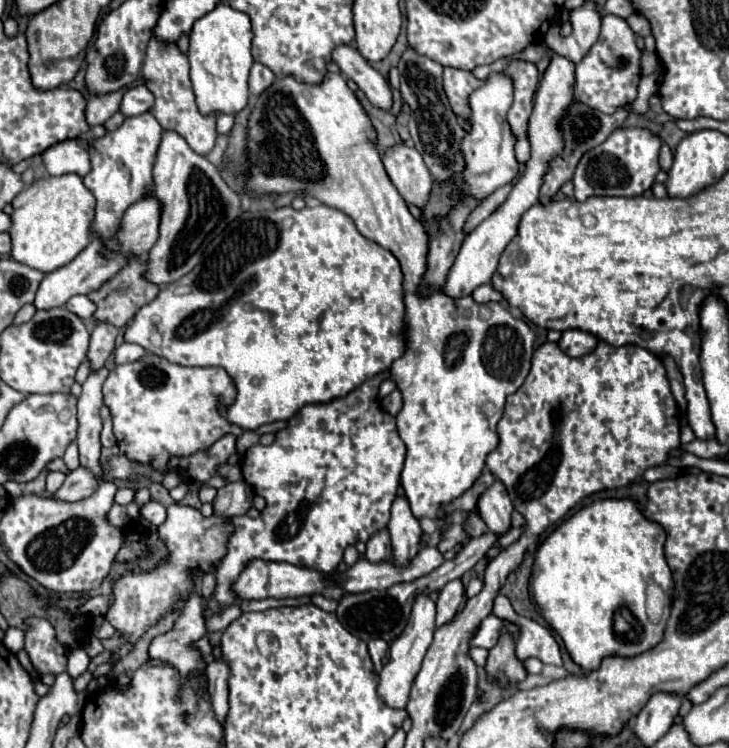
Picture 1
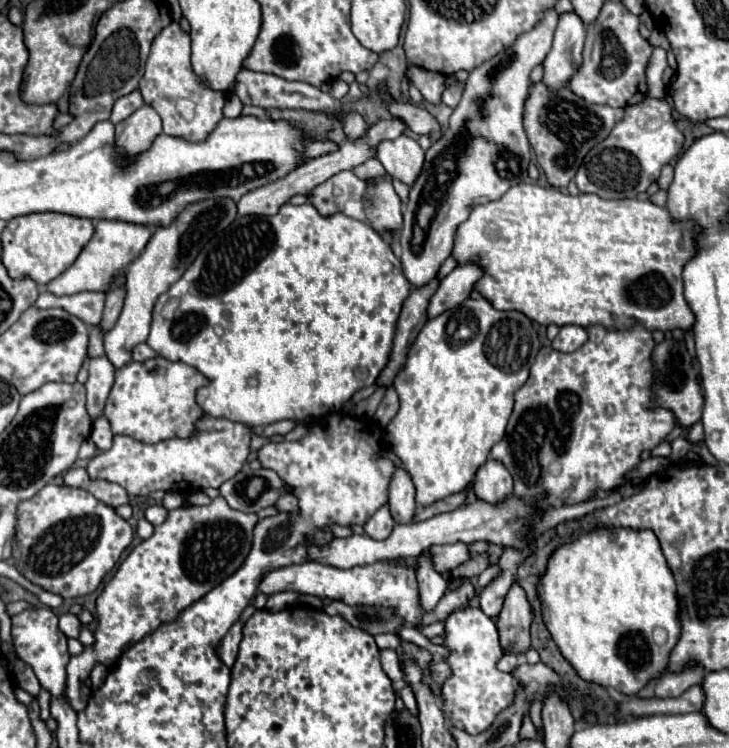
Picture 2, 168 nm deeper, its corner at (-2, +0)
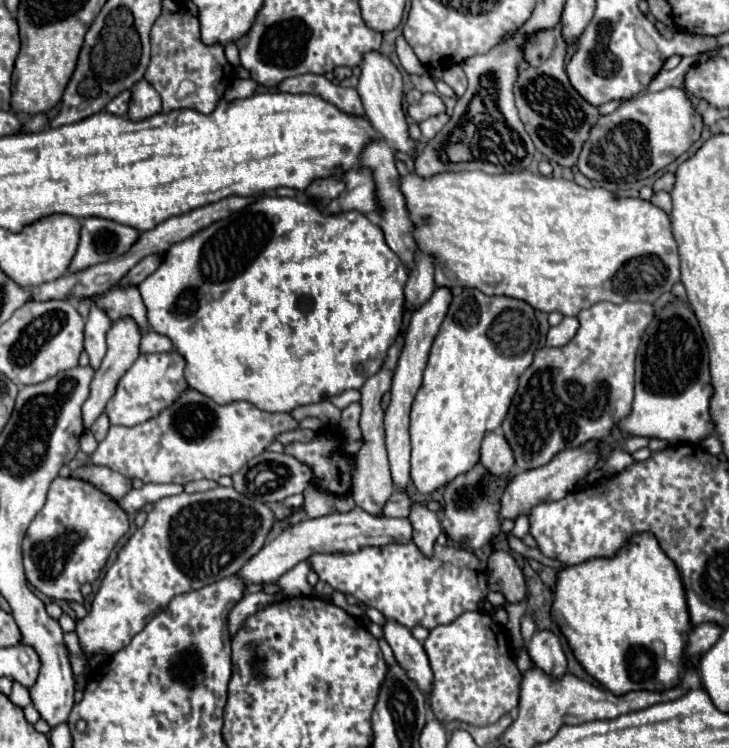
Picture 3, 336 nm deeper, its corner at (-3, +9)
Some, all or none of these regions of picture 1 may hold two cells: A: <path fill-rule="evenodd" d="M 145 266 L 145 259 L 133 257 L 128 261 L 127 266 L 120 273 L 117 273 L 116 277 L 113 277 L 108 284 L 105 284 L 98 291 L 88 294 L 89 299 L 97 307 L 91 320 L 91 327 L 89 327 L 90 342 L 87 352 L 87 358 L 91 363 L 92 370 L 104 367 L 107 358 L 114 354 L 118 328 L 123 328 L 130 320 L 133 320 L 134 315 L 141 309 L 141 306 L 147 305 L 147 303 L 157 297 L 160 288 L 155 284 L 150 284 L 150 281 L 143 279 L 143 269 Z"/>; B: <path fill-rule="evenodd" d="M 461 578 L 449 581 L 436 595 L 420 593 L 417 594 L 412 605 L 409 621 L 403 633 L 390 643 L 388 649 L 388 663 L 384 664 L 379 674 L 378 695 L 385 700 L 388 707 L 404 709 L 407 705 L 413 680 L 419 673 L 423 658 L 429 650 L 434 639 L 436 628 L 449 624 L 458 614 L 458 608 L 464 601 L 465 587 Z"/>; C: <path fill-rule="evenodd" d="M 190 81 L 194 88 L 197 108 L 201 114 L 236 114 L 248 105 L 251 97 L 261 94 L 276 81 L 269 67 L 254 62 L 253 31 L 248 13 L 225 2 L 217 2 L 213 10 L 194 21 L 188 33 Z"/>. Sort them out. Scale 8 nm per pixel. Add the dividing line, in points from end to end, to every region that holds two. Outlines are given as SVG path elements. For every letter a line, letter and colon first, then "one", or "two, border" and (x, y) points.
A: two, border (91, 325), (97, 321), (110, 321), (117, 328)
B: two, border (435, 595), (435, 611), (436, 627)
C: two, border (254, 62), (249, 69), (247, 78), (247, 88), (251, 96)

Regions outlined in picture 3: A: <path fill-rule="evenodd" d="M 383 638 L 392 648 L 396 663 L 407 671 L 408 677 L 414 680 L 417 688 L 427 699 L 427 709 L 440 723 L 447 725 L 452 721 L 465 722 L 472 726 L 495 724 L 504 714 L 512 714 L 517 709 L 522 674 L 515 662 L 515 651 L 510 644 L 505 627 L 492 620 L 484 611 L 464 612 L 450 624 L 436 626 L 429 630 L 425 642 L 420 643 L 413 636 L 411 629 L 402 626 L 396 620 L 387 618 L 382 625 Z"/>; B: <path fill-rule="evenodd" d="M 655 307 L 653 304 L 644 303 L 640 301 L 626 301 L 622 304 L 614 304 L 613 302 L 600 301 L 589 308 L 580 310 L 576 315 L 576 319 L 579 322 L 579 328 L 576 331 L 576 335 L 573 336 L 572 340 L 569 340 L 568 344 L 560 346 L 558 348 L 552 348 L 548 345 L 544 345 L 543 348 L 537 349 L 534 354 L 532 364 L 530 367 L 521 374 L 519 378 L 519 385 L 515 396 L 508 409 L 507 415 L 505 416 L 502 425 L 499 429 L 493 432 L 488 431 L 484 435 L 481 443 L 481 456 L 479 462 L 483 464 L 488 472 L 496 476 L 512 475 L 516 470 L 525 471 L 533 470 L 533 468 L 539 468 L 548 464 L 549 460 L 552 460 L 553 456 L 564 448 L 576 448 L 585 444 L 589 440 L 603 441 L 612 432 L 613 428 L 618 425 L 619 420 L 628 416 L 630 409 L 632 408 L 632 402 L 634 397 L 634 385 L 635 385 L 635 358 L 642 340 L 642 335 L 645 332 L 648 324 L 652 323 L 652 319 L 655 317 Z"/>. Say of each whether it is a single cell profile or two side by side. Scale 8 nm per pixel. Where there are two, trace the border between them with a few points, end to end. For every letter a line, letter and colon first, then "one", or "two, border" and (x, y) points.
A: two, border (423, 643), (423, 649), (432, 673), (431, 689), (429, 696), (426, 698)
B: two, border (500, 428), (511, 449), (516, 469)

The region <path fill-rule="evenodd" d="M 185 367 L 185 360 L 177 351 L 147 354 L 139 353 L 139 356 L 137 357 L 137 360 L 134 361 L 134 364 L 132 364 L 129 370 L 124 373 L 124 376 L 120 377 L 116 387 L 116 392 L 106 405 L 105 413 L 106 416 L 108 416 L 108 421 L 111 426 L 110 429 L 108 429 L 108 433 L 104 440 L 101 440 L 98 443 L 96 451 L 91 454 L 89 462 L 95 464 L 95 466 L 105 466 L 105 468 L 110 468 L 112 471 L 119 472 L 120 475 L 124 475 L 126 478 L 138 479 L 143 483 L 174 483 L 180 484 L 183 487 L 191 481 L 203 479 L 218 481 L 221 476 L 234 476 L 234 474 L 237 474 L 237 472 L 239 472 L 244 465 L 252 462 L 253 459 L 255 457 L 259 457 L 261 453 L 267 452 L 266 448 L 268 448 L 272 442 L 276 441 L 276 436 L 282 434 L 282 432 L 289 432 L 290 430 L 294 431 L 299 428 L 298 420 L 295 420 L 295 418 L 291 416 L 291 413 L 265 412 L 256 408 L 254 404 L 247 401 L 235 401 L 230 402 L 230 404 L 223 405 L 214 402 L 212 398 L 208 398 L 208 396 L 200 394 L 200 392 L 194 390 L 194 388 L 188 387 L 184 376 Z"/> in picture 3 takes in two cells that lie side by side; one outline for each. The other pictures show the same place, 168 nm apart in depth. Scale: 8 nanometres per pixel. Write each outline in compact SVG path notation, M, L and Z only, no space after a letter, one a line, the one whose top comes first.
M177 351L164 353L141 354L120 377L116 392L105 408L111 425L136 426L152 417L158 416L164 408L168 408L178 400L178 396L186 390L188 384L184 376L186 362Z
M189 387L182 391L174 404L142 424L131 427L111 425L104 440L98 443L96 451L91 454L89 462L143 483L174 483L183 487L191 481L218 481L221 476L234 476L244 465L252 462L261 453L267 452L266 448L276 441L276 436L297 428L298 420L295 420L291 413L265 412L247 401L218 404L212 398Z

